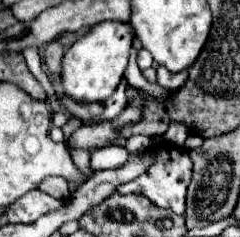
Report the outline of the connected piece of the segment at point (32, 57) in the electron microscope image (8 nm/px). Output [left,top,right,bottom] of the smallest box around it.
[23,48,53,92]

